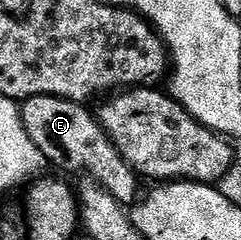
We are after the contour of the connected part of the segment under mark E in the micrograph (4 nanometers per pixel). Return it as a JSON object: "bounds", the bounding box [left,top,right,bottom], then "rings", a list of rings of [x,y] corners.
{"bounds":[20,96,139,206],"rings":[[[33,96],[21,101],[20,107],[24,130],[28,130],[28,138],[36,142],[36,150],[44,154],[47,162],[51,165],[58,164],[63,156],[68,167],[75,168],[76,171],[82,172],[78,174],[85,174],[89,179],[97,180],[104,186],[104,190],[108,190],[121,204],[130,206],[139,199],[138,173],[122,157],[120,150],[116,150],[97,115],[93,111],[89,112],[86,104],[55,96]]]}

